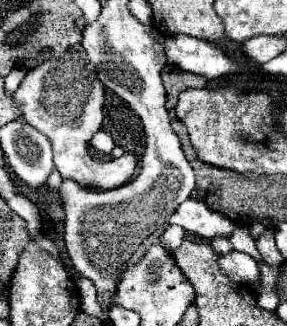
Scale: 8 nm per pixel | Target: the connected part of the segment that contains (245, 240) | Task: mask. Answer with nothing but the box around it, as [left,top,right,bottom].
[230,225,260,261]

